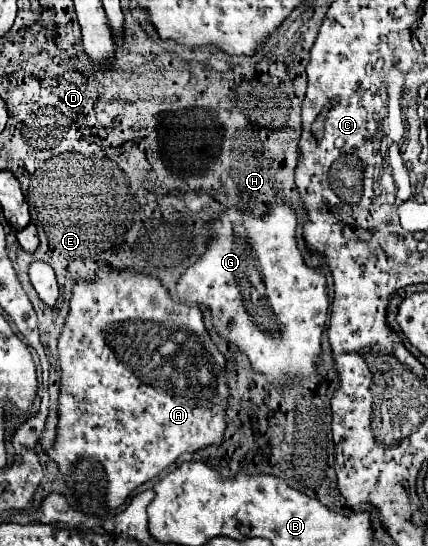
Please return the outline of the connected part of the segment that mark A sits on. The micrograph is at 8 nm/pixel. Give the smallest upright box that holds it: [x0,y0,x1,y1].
[46,267,228,507]

